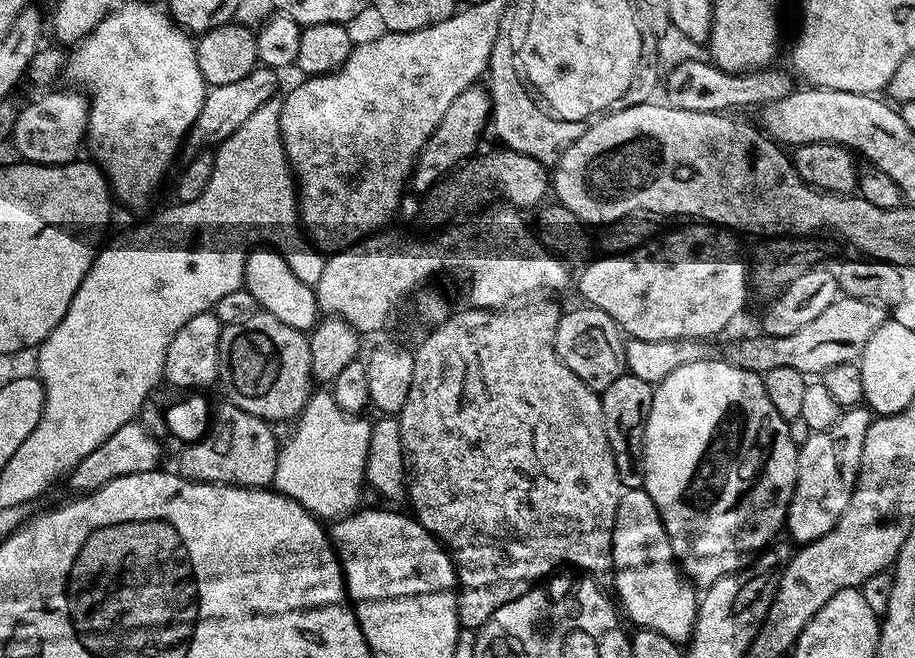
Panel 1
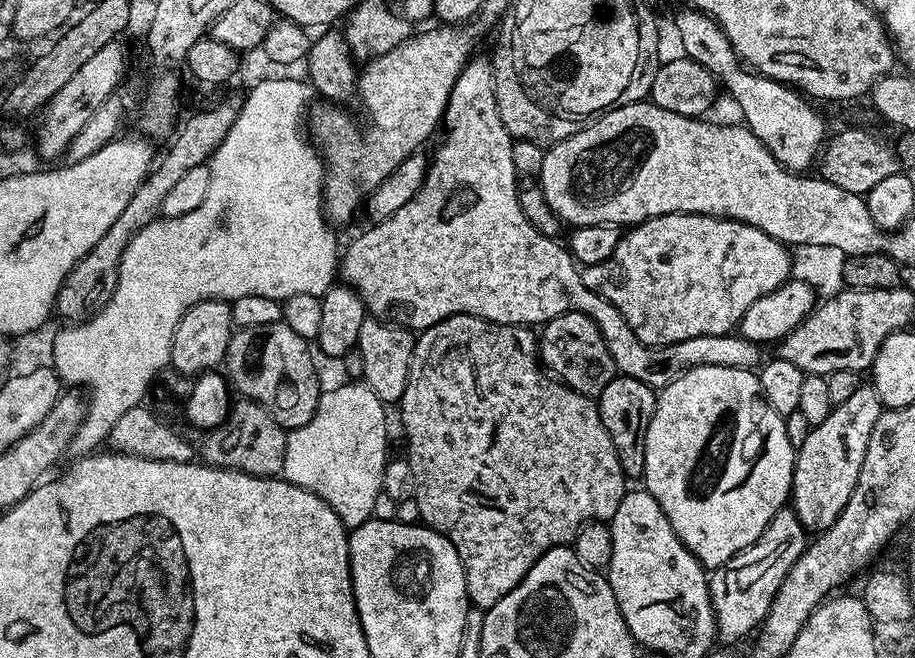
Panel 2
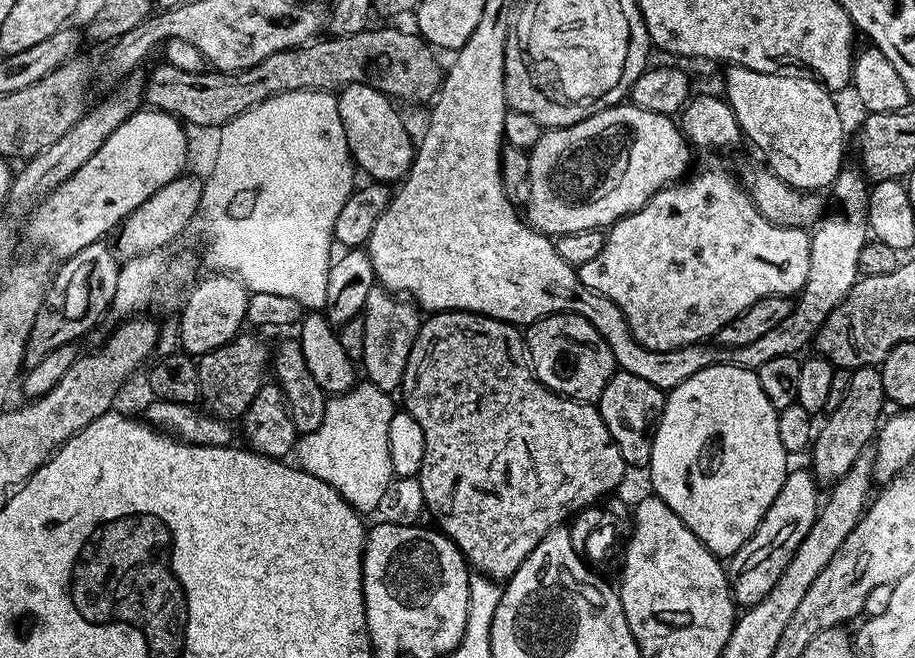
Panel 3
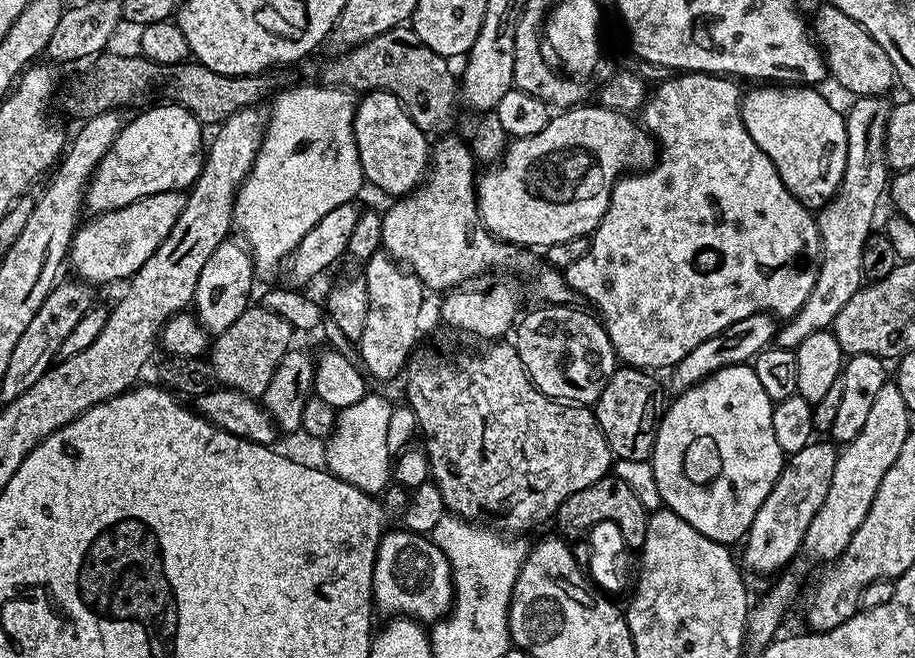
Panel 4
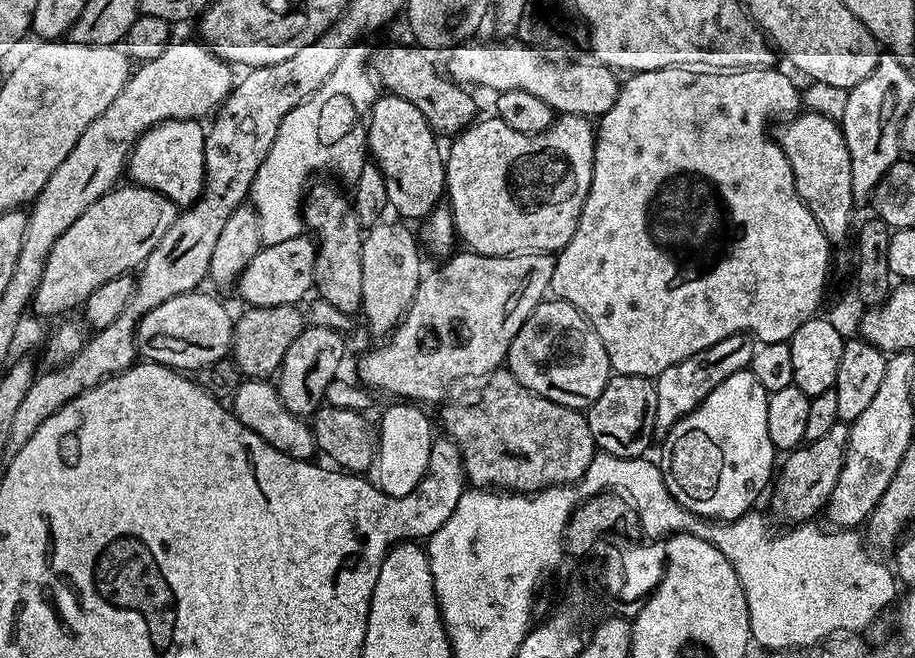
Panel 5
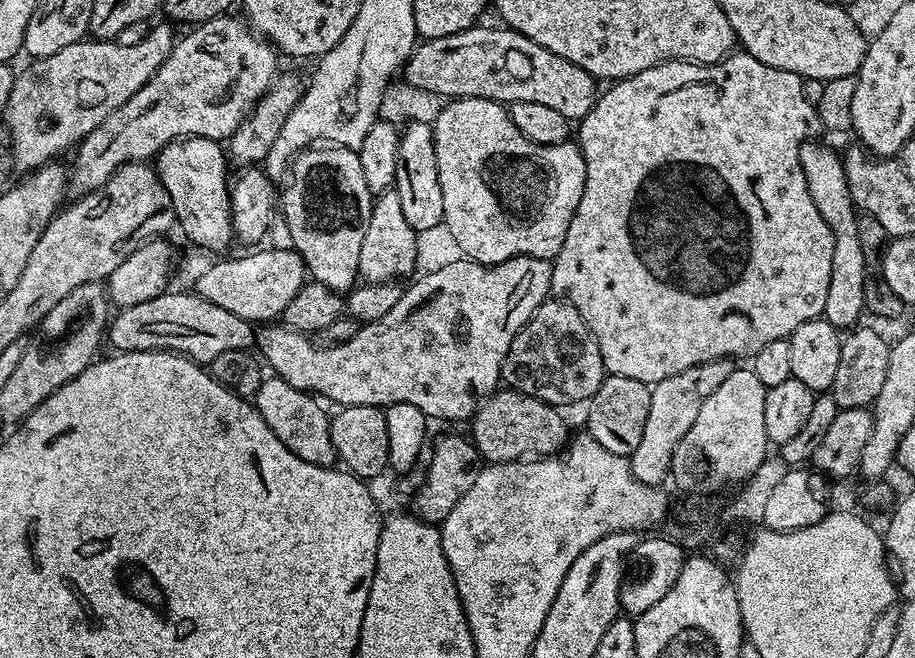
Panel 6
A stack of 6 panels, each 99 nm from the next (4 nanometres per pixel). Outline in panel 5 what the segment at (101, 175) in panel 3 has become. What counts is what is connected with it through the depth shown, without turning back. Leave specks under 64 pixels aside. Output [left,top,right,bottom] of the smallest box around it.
[126,120,206,206]

